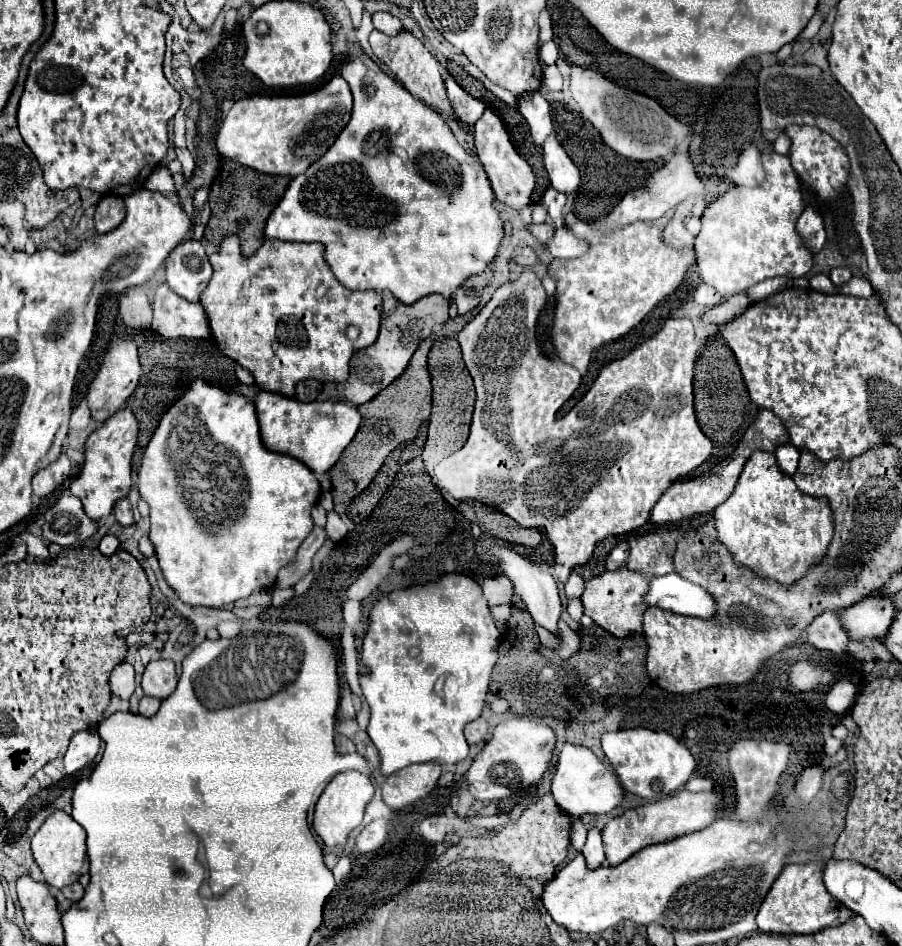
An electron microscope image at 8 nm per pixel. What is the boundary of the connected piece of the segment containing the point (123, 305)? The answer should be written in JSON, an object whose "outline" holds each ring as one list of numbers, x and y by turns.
{"outline":[[138,287,128,289,118,295,120,301,120,315,128,327,148,329,152,323,152,309,146,293]]}

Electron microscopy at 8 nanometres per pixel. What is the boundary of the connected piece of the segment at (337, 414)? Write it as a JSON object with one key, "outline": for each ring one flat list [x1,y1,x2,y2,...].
{"outline":[[258,391,254,399,260,435,266,449,304,461,314,473,326,473,342,455,342,449,354,439,360,427,360,413,350,403,312,401,302,403,278,393]]}

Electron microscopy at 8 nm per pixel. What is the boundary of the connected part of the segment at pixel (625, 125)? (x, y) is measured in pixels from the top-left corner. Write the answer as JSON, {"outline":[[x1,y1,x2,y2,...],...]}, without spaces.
{"outline":[[572,65,570,91,582,111,582,117,600,131,604,143,628,159,654,161,666,157,688,135,688,127,668,115,666,109,660,107,654,99,620,87,594,69]]}

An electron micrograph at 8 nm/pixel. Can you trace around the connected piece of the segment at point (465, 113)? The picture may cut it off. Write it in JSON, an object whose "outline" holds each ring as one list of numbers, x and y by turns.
{"outline":[[452,77,446,79,446,91,448,91,448,99,456,111,456,117,460,117,466,123,476,123,478,117,484,113,486,105,478,99,474,99,472,95,468,95]]}

